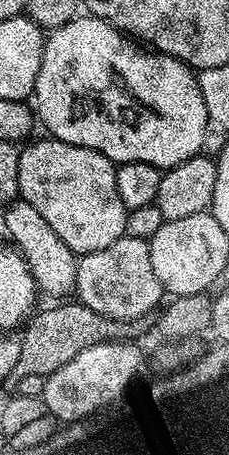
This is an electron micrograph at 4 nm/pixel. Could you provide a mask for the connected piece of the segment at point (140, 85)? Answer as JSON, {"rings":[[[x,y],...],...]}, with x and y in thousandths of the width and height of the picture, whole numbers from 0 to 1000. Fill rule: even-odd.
{"rings":[[[328,35],[253,64],[223,64],[201,86],[140,215],[166,222],[157,251],[218,284],[214,301],[402,325],[507,360],[624,356],[712,378],[886,336],[908,262],[852,156],[782,127],[624,105],[454,44],[371,37]]]}

